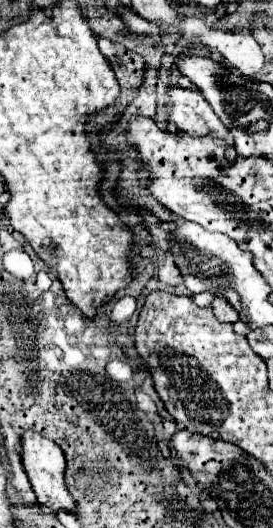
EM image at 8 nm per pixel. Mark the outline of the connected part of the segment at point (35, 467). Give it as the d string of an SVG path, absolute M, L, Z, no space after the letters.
M27 430L23 434L23 452L21 452L21 462L25 468L25 474L29 476L29 482L37 494L37 502L41 506L51 508L51 512L75 512L75 500L71 498L67 484L63 480L63 472L65 472L65 456L63 450L53 442L43 438L41 434Z

